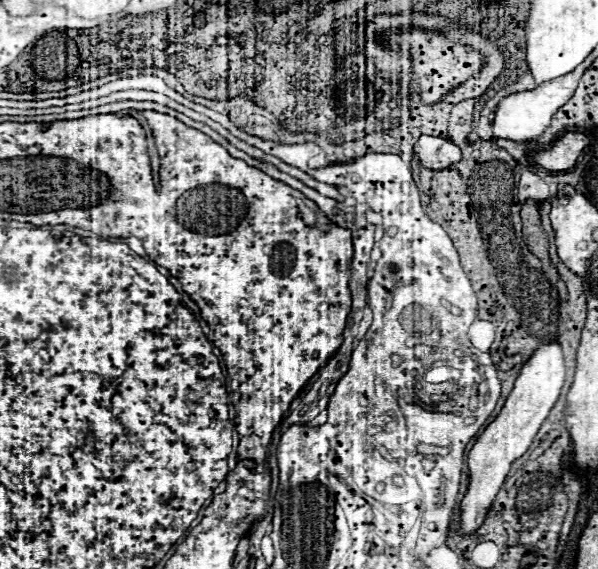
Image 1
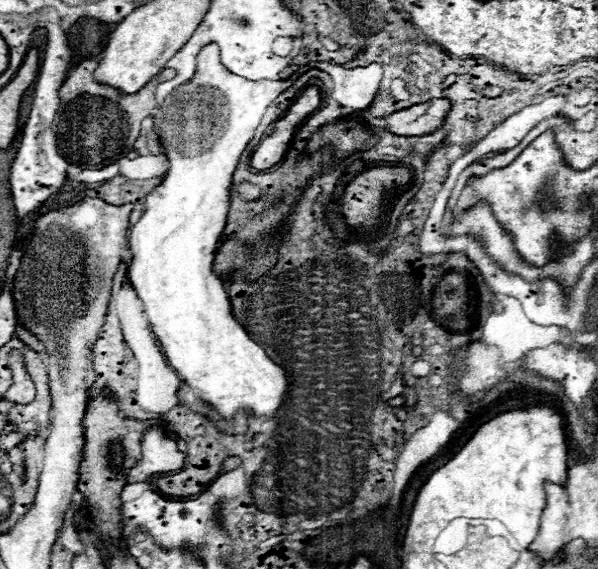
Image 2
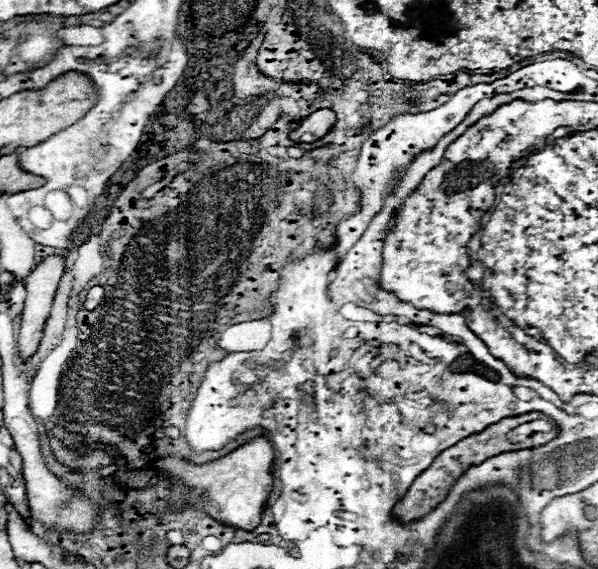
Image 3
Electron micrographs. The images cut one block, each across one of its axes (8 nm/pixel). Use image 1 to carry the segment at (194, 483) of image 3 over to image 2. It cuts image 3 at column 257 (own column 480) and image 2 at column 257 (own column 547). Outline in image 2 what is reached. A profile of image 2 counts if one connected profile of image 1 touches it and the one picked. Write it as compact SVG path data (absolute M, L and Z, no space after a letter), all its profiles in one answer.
M208 44L196 56L196 74L188 84L178 86L160 108L154 110L154 128L158 138L166 150L170 168L168 176L156 186L146 198L146 210L142 218L130 228L130 252L134 254L128 266L128 278L138 298L144 304L144 312L152 326L154 336L158 338L162 352L166 354L170 366L178 372L178 376L196 390L198 398L204 400L210 408L214 408L224 420L236 418L240 410L246 410L262 420L270 420L276 410L284 402L284 394L288 390L286 374L280 366L276 366L266 352L248 336L248 332L234 320L230 300L224 288L224 280L214 274L214 258L222 242L222 230L226 226L226 216L230 210L230 188L232 176L240 162L240 156L248 142L252 140L266 108L286 92L304 72L308 70L326 72L334 86L330 98L338 102L348 112L366 110L380 88L380 80L384 70L380 64L370 64L364 68L344 68L328 62L310 62L308 66L294 72L288 80L244 80L228 72L220 62L220 50L216 44Z

